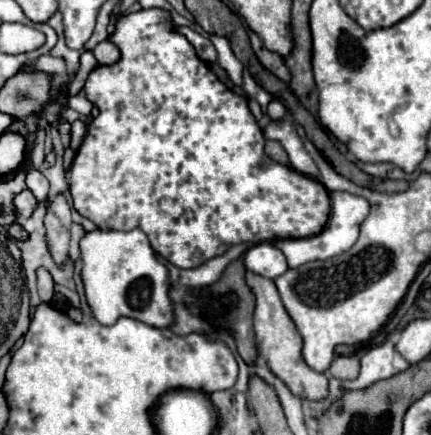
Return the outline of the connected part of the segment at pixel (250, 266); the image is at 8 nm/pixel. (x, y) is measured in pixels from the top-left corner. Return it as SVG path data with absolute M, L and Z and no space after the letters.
M258 243L258 245L250 247L244 253L244 265L248 271L258 273L268 279L276 279L288 271L286 257L272 243Z

